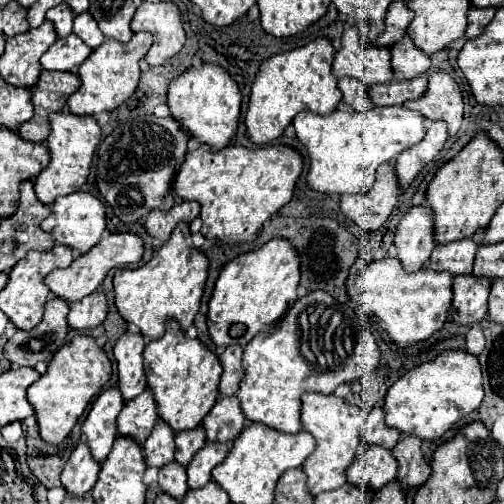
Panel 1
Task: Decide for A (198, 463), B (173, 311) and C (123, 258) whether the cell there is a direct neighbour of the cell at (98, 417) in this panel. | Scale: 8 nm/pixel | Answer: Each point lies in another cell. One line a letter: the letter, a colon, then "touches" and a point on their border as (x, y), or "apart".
A: apart
B: apart
C: apart

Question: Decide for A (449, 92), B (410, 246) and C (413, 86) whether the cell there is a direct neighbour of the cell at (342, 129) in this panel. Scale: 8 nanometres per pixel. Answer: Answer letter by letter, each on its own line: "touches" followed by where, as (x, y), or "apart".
A: touches (415, 111)
B: apart
C: touches (389, 106)

